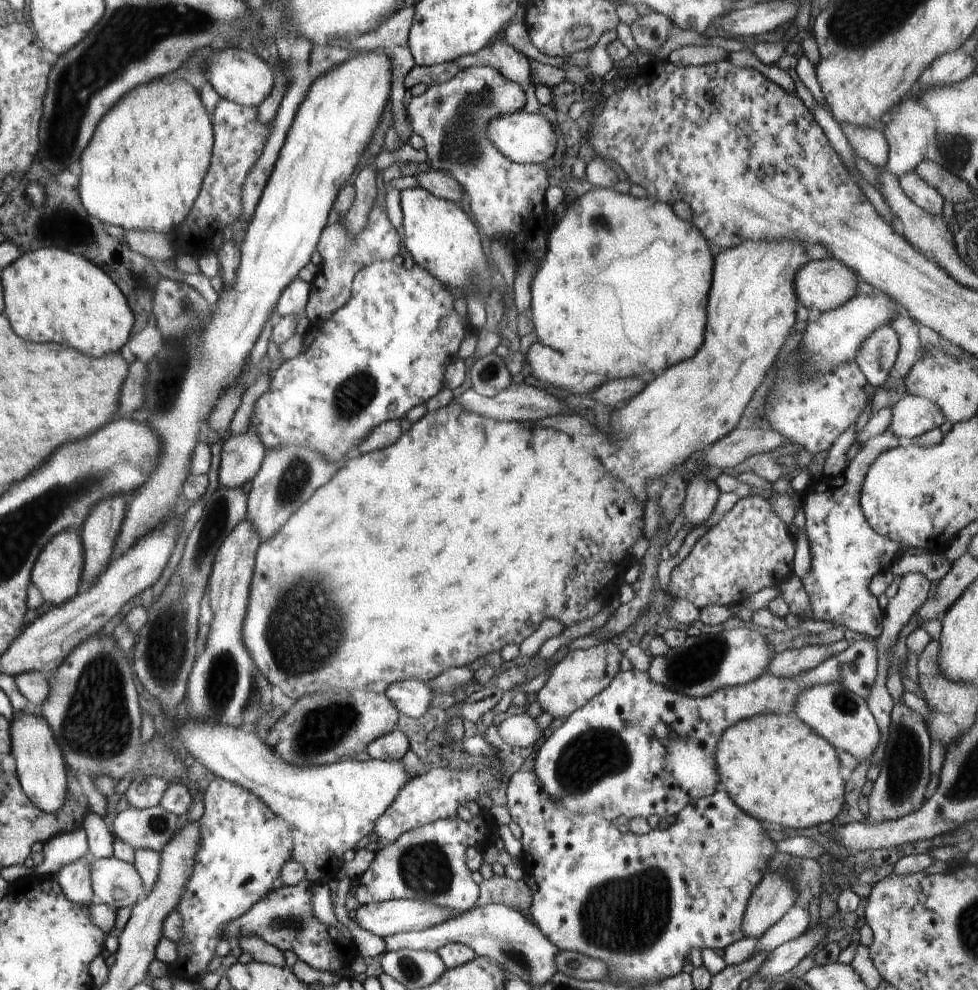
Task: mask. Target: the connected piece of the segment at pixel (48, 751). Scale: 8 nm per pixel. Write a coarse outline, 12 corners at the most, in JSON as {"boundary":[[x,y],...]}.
{"boundary":[[47,723],[11,724],[24,795],[47,814],[66,803],[67,768]]}

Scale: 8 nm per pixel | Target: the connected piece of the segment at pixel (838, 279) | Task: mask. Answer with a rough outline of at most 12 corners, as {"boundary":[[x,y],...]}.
{"boundary":[[838,260],[805,263],[797,302],[816,314],[860,293],[858,276]]}

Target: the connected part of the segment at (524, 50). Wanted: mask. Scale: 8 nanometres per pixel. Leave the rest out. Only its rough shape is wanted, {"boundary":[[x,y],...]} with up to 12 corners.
{"boundary":[[522,23],[509,24],[506,42],[528,60],[563,69],[571,55],[551,57],[532,44]]}

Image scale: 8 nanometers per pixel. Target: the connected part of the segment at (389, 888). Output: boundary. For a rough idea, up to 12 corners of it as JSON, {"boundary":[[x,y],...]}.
{"boundary":[[481,810],[402,834],[354,879],[360,905],[477,907],[470,847],[494,844]]}

